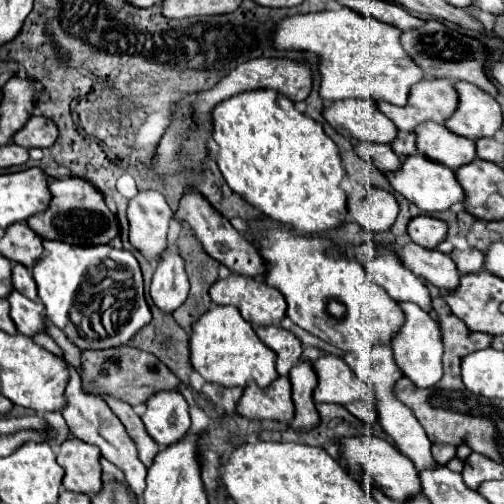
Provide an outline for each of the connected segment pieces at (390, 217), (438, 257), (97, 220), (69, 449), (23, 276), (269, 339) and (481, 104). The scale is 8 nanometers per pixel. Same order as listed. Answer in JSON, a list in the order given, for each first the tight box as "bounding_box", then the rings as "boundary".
[{"bounding_box":[347,186,399,232],"boundary":[[[367,186],[367,198],[347,196],[347,212],[367,232],[389,230],[399,214],[399,204],[391,192]]]},{"bounding_box":[391,242,461,292],"boundary":[[[413,242],[403,248],[391,244],[391,248],[399,254],[399,258],[407,264],[409,270],[413,270],[417,276],[425,278],[433,286],[449,292],[459,286],[461,274],[449,254],[443,254],[439,250],[425,250],[423,246],[417,246]]]},{"bounding_box":[27,176,119,246],"boundary":[[[71,176],[65,180],[51,178],[49,188],[51,188],[53,200],[47,212],[39,216],[31,216],[31,220],[27,220],[29,228],[35,234],[39,234],[43,240],[61,240],[67,244],[93,246],[93,244],[109,244],[113,238],[119,236],[117,216],[105,206],[103,194],[95,186],[91,186],[81,178]]]},{"bounding_box":[57,438,101,494],"boundary":[[[67,438],[57,454],[59,466],[65,470],[63,486],[71,492],[95,494],[99,492],[101,480],[101,464],[99,464],[99,448],[93,444],[85,444],[79,438]]]},{"bounding_box":[13,264,37,300],"boundary":[[[13,264],[13,286],[27,298],[35,300],[37,298],[37,286],[31,276],[31,272],[23,264]]]},{"bounding_box":[257,326,303,376],"boundary":[[[281,326],[257,328],[257,336],[277,354],[279,376],[287,376],[287,372],[297,364],[303,354],[299,338]]]},{"bounding_box":[447,82,501,140],"boundary":[[[453,82],[459,92],[459,106],[455,114],[447,120],[447,128],[453,134],[477,140],[485,136],[495,136],[501,128],[501,106],[493,96],[475,88],[469,82]]]}]

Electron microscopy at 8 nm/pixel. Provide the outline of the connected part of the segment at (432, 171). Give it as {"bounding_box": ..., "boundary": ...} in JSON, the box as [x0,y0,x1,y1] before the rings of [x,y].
{"bounding_box":[387,156,465,214],"boundary":[[[407,156],[401,164],[401,168],[395,174],[387,174],[391,186],[405,196],[409,202],[413,202],[419,210],[427,212],[427,214],[435,214],[435,212],[445,212],[449,210],[453,204],[463,202],[465,200],[465,192],[461,188],[461,184],[455,178],[455,172],[449,168],[443,168],[443,164],[435,164],[431,160],[427,160],[425,156]]]}

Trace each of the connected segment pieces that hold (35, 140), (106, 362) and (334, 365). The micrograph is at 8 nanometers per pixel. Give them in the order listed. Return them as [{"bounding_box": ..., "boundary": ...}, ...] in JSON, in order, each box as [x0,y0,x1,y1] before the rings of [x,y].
[{"bounding_box":[13,116,59,148],"boundary":[[[31,116],[29,122],[13,136],[13,142],[23,148],[49,148],[55,144],[59,128],[47,116]]]},{"bounding_box":[81,346,179,406],"boundary":[[[117,346],[107,350],[83,350],[81,352],[81,384],[87,394],[93,396],[113,396],[131,406],[145,402],[151,394],[159,390],[173,390],[179,386],[179,378],[167,370],[153,354],[131,346]]]},{"bounding_box":[313,356,373,404],"boundary":[[[323,356],[313,362],[317,374],[317,388],[313,392],[315,402],[349,404],[357,400],[371,400],[373,390],[363,382],[341,356]]]}]

